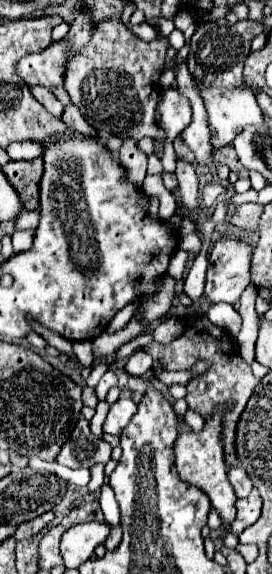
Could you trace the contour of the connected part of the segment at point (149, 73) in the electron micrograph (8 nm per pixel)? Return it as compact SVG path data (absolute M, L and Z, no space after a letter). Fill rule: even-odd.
M107 17L93 27L93 35L87 41L85 47L79 51L67 51L65 59L65 73L63 73L63 89L69 93L71 103L77 105L85 117L85 121L101 135L117 135L121 139L133 137L133 139L165 139L161 127L155 123L155 105L159 99L159 75L165 67L165 51L167 45L163 43L163 37L157 37L155 41L141 41L135 37L127 27L121 23L119 17Z

